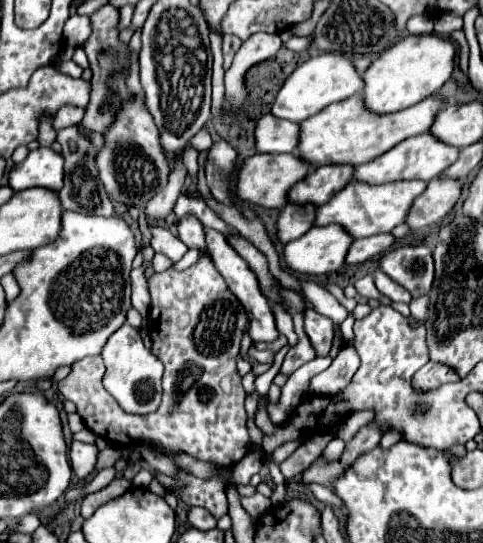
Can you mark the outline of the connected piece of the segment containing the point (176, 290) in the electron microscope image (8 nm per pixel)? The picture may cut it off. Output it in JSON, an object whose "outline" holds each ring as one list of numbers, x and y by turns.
{"outline":[[199,250,199,260,183,272,177,272,177,270,169,268,161,274,153,274,153,278,149,278,149,292,151,292,149,336,153,340,151,352,165,366,165,372,163,372,163,400,161,400,159,410,155,410,151,414,145,414,145,416,127,414,101,384,103,372,105,372,101,356,83,358,83,360,71,364,69,376,59,382,59,392,77,406,79,416,83,418,85,426,93,434,105,438,113,448,123,450,123,448,139,444,143,440,151,440,155,444,161,444,163,454,173,460,177,478,183,482,181,488,177,488,177,490,167,488,167,492,177,492,177,496,187,506,201,506,201,508,209,510,215,518,221,518,221,516,227,514,227,496,225,496,227,482,221,476,215,476,208,480,194,477,180,469,173,456,175,454,189,454,195,460,211,462,217,468,225,470,225,468,231,468,237,462,241,462,243,456,251,450,253,440,251,440,249,430,247,430,247,412,243,408,245,390,241,386,241,376,237,374,237,368,235,368,235,362,237,362,237,356,239,356,239,344,241,344,241,338,247,330,247,312,243,310,243,304,229,292,227,284,223,282,223,276,215,270,213,260,209,258,207,250]]}

